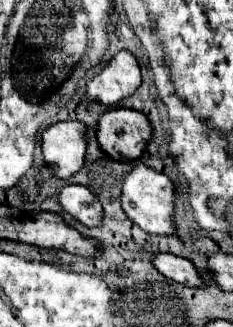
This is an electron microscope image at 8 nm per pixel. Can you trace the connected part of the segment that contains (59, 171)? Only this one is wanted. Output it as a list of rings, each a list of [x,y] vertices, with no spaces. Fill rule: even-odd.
[[[80,120],[56,122],[44,132],[44,160],[62,180],[68,180],[84,166],[86,150],[86,124]]]

